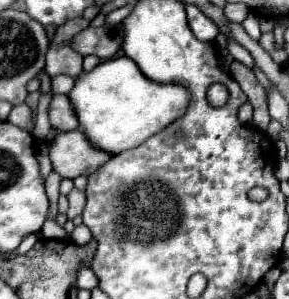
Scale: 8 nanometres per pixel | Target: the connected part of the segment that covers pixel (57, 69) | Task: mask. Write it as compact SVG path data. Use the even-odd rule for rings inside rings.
M79 17L73 21L67 21L65 25L61 25L55 33L55 39L49 47L47 53L47 65L45 71L55 77L55 75L71 75L71 77L79 77L81 75L81 63L83 57L77 55L75 51L71 51L69 47L69 39L75 37L79 31L83 31L85 27L89 27L89 21Z

